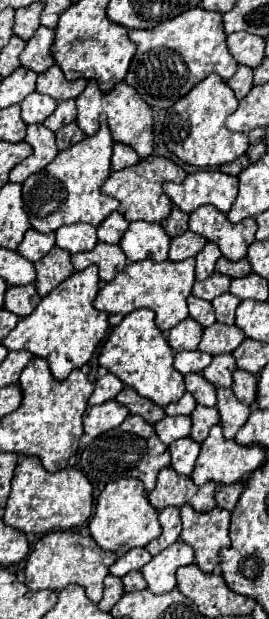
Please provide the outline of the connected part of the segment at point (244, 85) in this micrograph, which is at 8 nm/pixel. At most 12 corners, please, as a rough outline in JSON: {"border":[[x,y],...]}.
{"border":[[238,65],[228,81],[234,95],[242,99],[252,89],[252,67]]}

